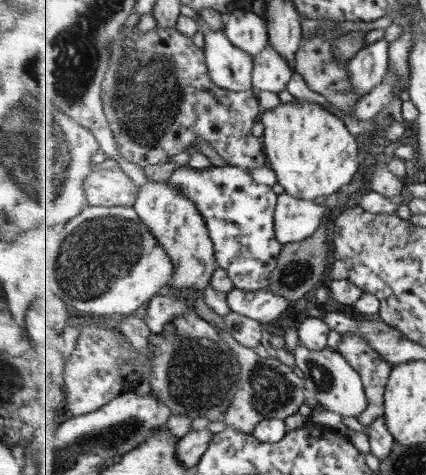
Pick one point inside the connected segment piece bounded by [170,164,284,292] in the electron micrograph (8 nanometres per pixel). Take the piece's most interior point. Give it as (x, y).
(239, 212)

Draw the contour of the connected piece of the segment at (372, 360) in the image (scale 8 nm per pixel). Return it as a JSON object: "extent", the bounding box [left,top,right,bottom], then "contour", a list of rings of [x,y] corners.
{"extent":[335,334,394,426],"contour":[[[343,334],[339,344],[335,346],[335,350],[359,372],[361,382],[366,386],[367,408],[356,418],[356,421],[364,426],[371,425],[375,423],[375,419],[385,416],[386,388],[390,382],[391,371],[394,370],[394,366],[366,341],[363,336]]]}

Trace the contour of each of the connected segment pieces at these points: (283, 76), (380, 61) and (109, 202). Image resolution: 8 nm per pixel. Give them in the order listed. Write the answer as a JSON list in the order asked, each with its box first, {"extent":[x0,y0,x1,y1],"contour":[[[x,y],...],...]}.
[{"extent":[252,42,294,94],"contour":[[[269,42],[263,54],[255,55],[252,86],[257,91],[268,90],[277,94],[285,90],[294,71],[289,61]]]},{"extent":[349,39,390,97],"contour":[[[380,39],[349,60],[351,83],[355,85],[357,95],[364,97],[385,79],[389,65],[389,44],[390,41]]]},{"extent":[86,166,139,208],"contour":[[[120,166],[93,171],[86,178],[86,195],[91,206],[133,208],[139,191],[133,178]]]}]

